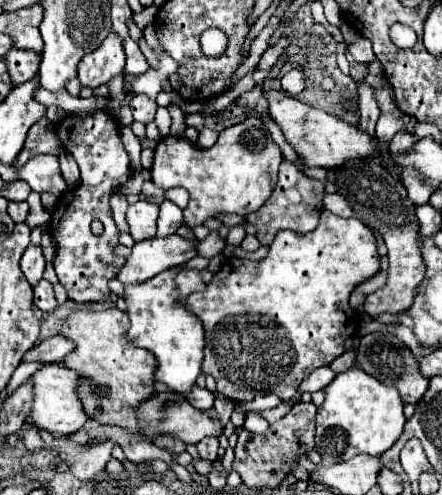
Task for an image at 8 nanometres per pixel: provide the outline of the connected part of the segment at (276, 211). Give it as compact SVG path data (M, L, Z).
M283 162L279 166L279 180L277 180L277 186L273 190L273 194L269 196L269 200L261 206L261 210L255 210L253 214L249 214L245 220L247 224L253 224L257 228L257 240L261 244L271 244L275 234L279 230L293 230L293 232L311 232L317 222L319 222L319 214L323 210L323 184L319 180L311 180L307 178L295 164L291 162Z

